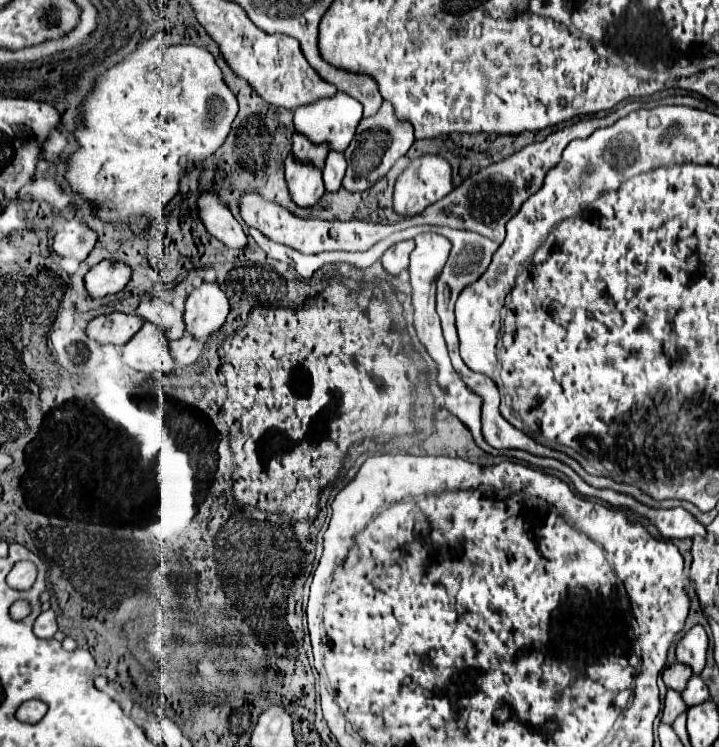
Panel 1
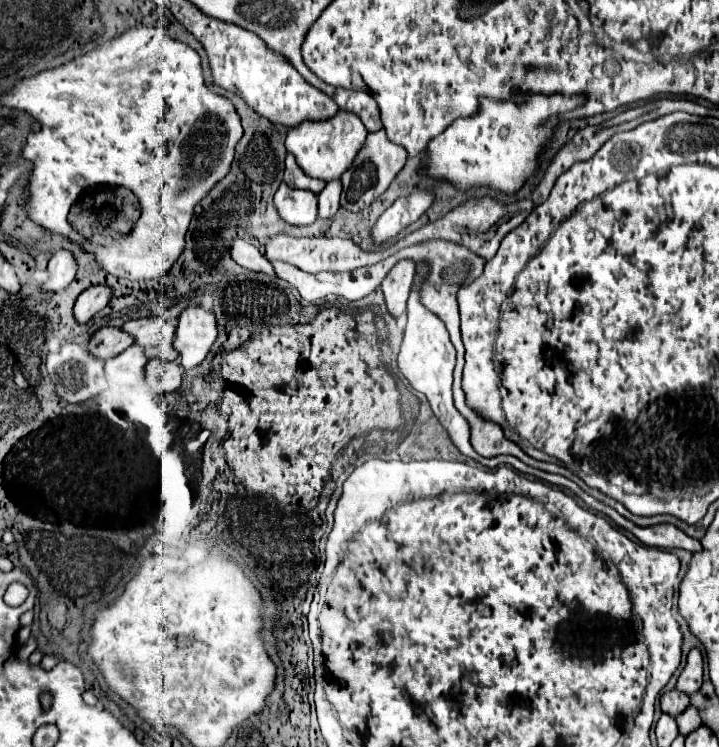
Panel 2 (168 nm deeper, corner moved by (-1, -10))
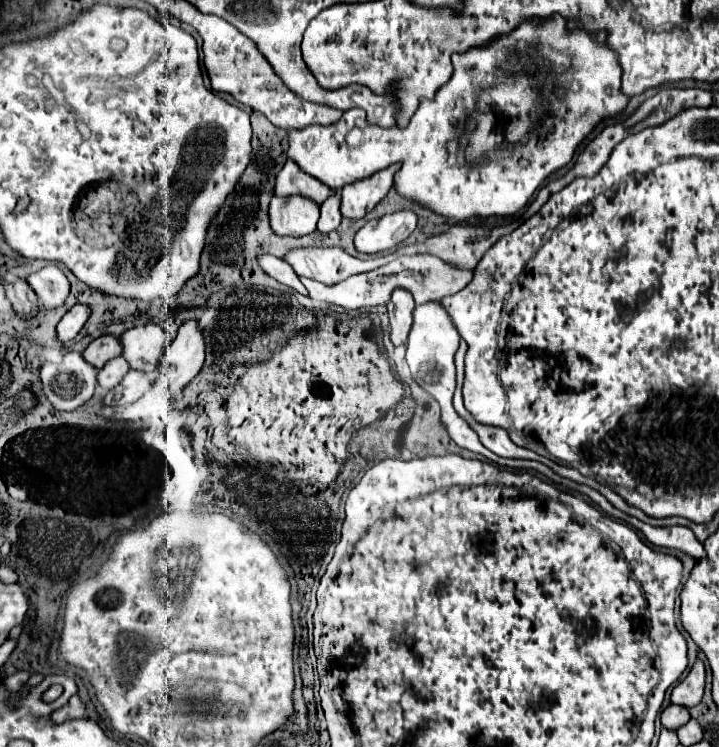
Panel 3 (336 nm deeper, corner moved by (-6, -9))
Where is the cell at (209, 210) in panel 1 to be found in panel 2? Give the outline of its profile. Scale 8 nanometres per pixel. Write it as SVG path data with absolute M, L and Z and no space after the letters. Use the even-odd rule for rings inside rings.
M234 240L234 244L232 244L232 258L234 258L240 266L244 266L244 268L248 268L248 270L276 276L274 266L270 264L270 260L268 260L264 254L260 254L260 250L258 250L256 246L252 246L252 244L244 242L244 240Z

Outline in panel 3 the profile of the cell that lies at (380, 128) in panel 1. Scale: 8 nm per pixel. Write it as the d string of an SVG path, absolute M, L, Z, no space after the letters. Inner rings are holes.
M391 165L383 171L373 173L371 177L359 179L341 189L341 213L349 219L365 217L391 189L393 177L401 165Z

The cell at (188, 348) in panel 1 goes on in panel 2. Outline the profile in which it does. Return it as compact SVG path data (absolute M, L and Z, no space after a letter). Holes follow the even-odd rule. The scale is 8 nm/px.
M150 360L150 374L146 366L144 380L158 392L158 394L168 394L180 388L182 382L182 368L178 362L164 362L164 360ZM156 378L156 380L154 380Z

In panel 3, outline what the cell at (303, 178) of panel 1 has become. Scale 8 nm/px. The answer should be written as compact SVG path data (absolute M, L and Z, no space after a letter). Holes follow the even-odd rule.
M273 197L269 205L271 229L277 235L309 235L317 229L319 205L307 197Z

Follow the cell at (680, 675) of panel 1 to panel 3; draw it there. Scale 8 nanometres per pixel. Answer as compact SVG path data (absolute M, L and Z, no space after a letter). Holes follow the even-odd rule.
M669 705L669 707L665 707L663 713L661 713L661 723L663 723L663 727L667 727L667 729L671 729L671 731L679 729L679 727L685 725L689 719L691 719L689 709L683 707L683 705Z

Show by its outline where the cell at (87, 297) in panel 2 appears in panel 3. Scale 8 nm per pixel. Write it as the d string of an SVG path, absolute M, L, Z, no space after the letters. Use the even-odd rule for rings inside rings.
M77 303L75 307L71 307L69 313L57 325L57 337L59 337L59 341L73 339L83 329L83 325L87 323L89 317L91 317L91 307L89 305Z

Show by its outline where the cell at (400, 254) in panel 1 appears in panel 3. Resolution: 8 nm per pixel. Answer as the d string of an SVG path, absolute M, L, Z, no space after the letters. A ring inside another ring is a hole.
M395 289L391 295L391 301L387 303L389 319L391 319L391 341L393 345L399 345L407 339L407 333L411 329L413 317L411 311L415 307L415 301L411 299L411 293L407 289Z

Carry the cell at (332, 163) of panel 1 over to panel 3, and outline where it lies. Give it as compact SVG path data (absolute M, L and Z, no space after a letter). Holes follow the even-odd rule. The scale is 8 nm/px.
M333 193L333 195L321 205L321 219L319 219L319 223L317 223L317 231L319 231L319 233L329 233L329 231L333 231L333 229L339 227L339 223L341 223L339 205L341 205L341 195L339 195L339 193Z

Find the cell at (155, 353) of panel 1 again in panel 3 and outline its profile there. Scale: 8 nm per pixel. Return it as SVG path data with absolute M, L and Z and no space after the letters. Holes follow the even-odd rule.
M115 357L111 359L105 367L99 369L99 387L111 391L115 385L121 383L121 379L129 373L129 363L125 357Z

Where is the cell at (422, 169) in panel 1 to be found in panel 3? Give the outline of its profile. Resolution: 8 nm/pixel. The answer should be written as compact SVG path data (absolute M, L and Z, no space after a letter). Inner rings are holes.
M411 209L395 211L379 219L371 219L355 235L355 247L361 253L381 253L403 243L417 227L417 215Z

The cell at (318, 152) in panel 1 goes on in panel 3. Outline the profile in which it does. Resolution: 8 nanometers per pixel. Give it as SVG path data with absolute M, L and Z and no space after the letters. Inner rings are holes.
M287 159L285 167L279 171L277 175L277 183L275 183L275 195L287 197L287 195L303 195L313 199L315 203L323 203L329 195L333 193L331 187L327 187L325 183L317 181L315 177L303 173L295 161Z

